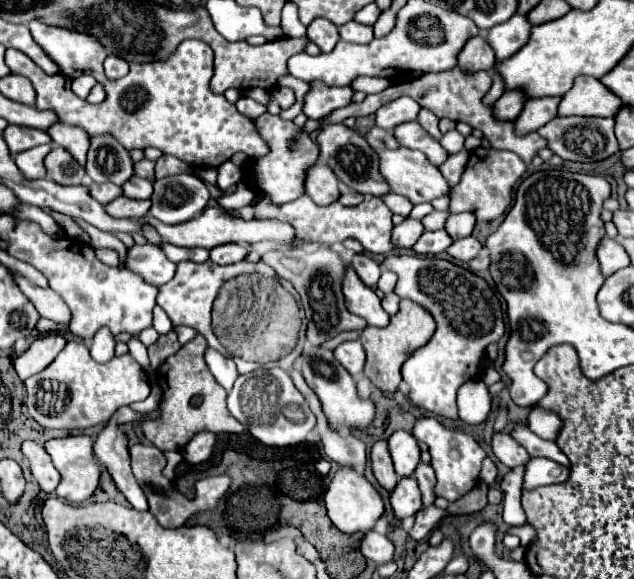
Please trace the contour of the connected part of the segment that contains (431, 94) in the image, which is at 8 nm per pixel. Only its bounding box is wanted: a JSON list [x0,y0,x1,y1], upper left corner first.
[319,67,547,163]

